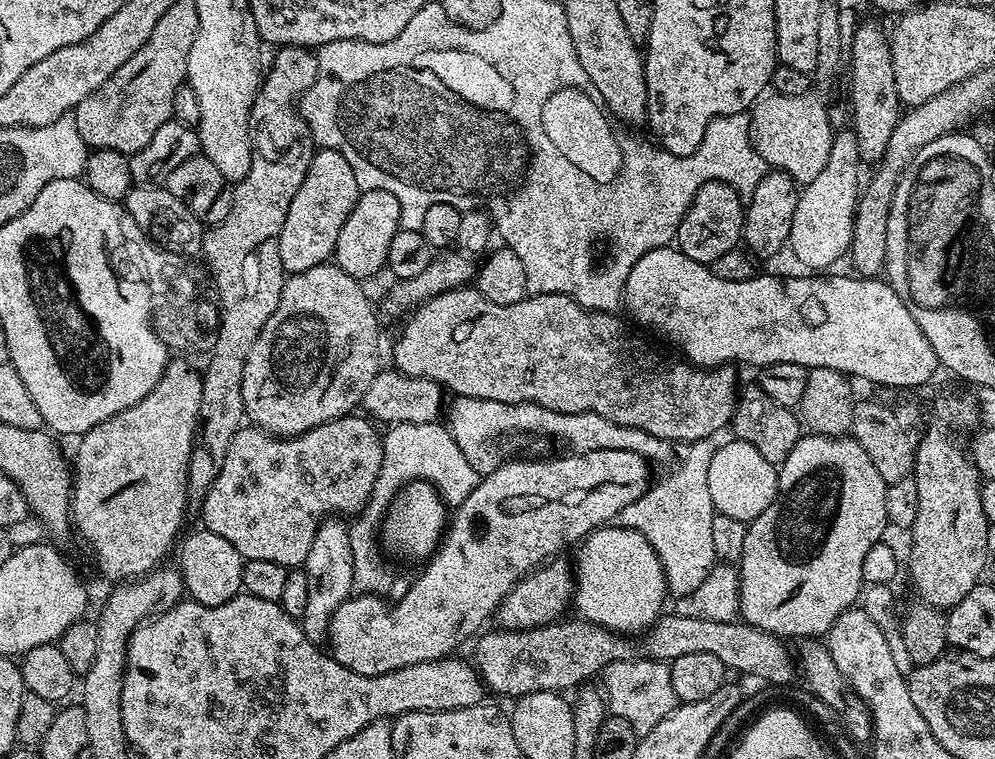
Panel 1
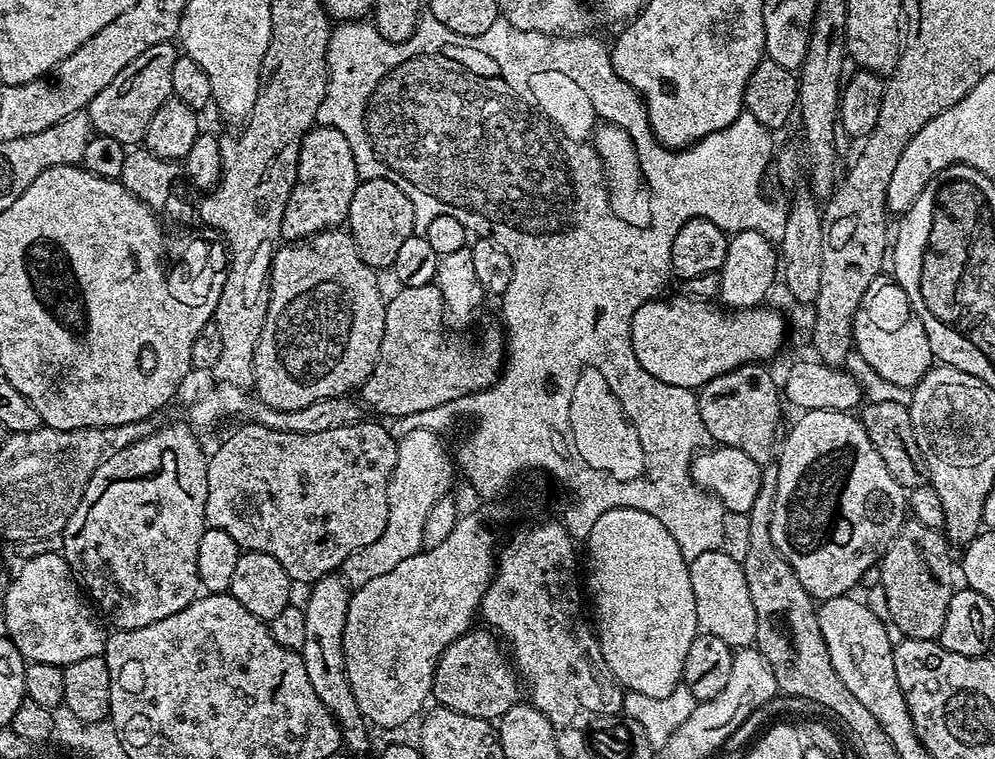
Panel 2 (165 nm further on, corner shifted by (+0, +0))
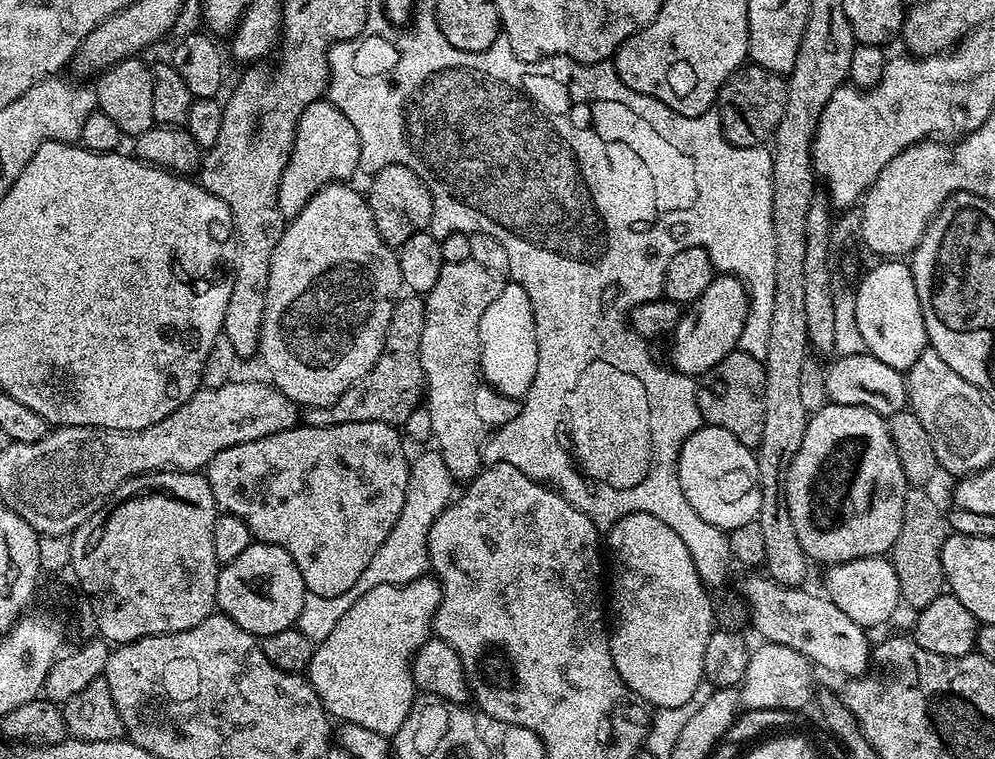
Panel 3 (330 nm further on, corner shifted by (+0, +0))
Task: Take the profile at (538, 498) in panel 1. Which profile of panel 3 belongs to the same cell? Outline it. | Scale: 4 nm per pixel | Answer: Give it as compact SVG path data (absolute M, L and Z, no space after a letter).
M425 574L408 584L375 586L354 602L334 630L330 630L330 634L315 645L306 669L306 679L318 694L329 717L336 719L337 716L337 721L366 726L366 730L374 730L389 738L396 735L418 695L412 677L412 657L430 638L432 619L439 601L440 583L435 576Z

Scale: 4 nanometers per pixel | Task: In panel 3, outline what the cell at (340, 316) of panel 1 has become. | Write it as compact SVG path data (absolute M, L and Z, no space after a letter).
M341 182L338 184L328 184L318 194L314 194L314 198L310 198L310 202L306 202L306 206L296 215L293 220L287 221L285 230L280 236L278 246L274 246L274 254L270 258L270 282L268 283L268 293L266 294L266 310L264 311L264 321L262 322L262 330L260 331L260 346L258 349L259 359L264 359L264 368L268 371L267 379L270 381L272 387L277 388L282 394L286 394L286 398L290 398L301 409L307 410L309 408L329 408L333 402L342 394L346 394L346 390L350 390L350 386L354 386L354 382L362 379L367 372L372 369L374 362L378 362L378 354L382 354L382 346L386 342L386 330L390 326L390 314L394 310L396 301L402 292L402 281L400 279L400 257L397 249L384 241L382 234L378 234L378 226L374 226L374 214L370 210L368 201L363 191L355 192L352 189L353 185L348 182Z

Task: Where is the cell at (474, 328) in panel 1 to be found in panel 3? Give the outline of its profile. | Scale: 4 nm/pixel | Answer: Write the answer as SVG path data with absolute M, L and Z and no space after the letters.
M408 294L403 298L397 299L394 310L390 314L390 326L386 330L386 342L382 346L382 354L378 354L378 362L369 372L346 394L342 394L332 403L329 408L309 408L303 413L302 420L309 428L325 428L331 424L349 424L350 422L382 422L400 426L410 418L412 411L419 409L422 404L422 397L425 395L424 371L420 365L420 330L421 325L418 323L424 318L424 300L419 295Z

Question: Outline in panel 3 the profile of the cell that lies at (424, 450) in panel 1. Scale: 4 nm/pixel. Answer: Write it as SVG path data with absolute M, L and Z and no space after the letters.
M430 448L416 460L414 458L409 465L407 492L402 506L402 514L382 546L375 551L374 557L370 558L369 565L362 570L360 578L349 590L343 594L335 595L334 598L323 598L322 595L305 593L295 627L302 631L308 639L319 642L324 640L327 634L330 634L330 630L334 630L339 619L368 590L386 584L408 584L425 575L430 566L428 563L430 526L437 520L441 510L451 501L454 494L452 487L454 487L452 475L449 474L444 459L437 449Z

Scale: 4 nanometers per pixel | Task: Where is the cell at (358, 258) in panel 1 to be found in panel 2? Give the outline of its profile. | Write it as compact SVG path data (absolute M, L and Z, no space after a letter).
M382 178L360 180L354 190L354 198L350 198L346 228L352 233L362 262L377 270L388 270L398 255L398 249L406 243L406 238L414 235L415 217L416 211L410 198L406 198L397 184Z

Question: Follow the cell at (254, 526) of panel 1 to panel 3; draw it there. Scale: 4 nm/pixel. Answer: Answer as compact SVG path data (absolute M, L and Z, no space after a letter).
M350 422L349 424L331 424L325 428L297 426L282 430L278 434L270 434L266 438L258 438L254 442L242 442L238 446L230 446L226 450L214 454L214 458L206 469L217 509L221 513L242 518L242 522L246 522L246 526L259 543L282 546L282 550L286 550L286 554L290 554L290 558L294 558L294 566L298 566L304 579L305 589L309 593L322 595L323 598L334 598L335 595L345 593L354 582L357 582L362 570L369 565L370 558L374 557L375 551L382 546L402 514L410 460L409 457L404 457L404 444L400 441L401 433L396 432L399 431L393 425L382 422Z

